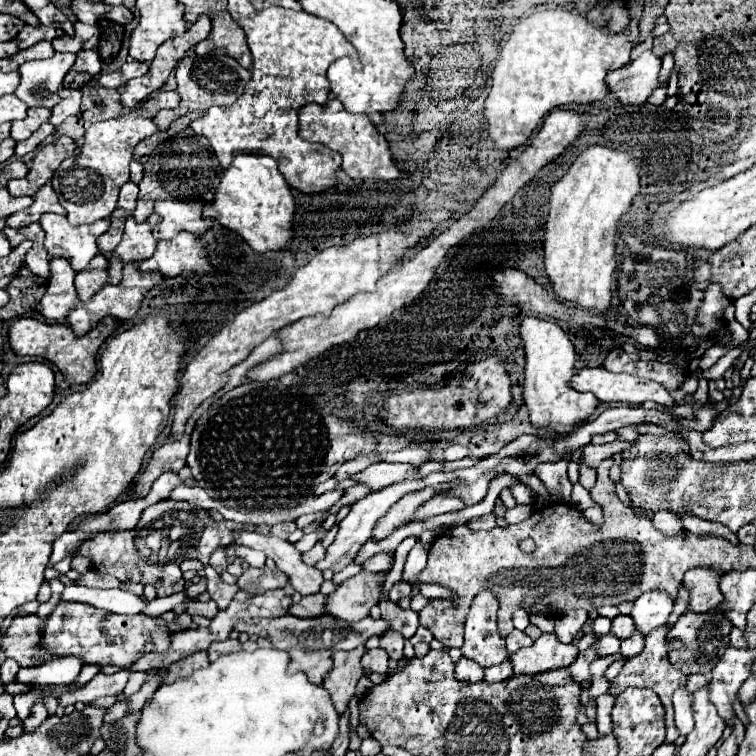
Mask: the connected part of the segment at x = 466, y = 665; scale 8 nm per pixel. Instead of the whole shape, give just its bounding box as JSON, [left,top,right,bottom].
[455,658,483,682]

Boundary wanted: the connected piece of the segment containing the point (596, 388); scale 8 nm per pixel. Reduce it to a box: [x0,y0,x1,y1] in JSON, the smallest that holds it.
[571,368,677,408]

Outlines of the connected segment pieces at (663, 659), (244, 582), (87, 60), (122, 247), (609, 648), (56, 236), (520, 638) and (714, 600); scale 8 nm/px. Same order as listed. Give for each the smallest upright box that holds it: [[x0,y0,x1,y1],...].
[[609,626,687,744],[239,568,289,594],[63,50,101,86],[109,216,157,284],[595,634,621,656],[39,214,109,272],[505,630,533,654],[683,568,723,612]]

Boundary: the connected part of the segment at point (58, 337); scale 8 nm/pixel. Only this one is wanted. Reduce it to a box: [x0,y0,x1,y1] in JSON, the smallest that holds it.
[9,316,119,384]

